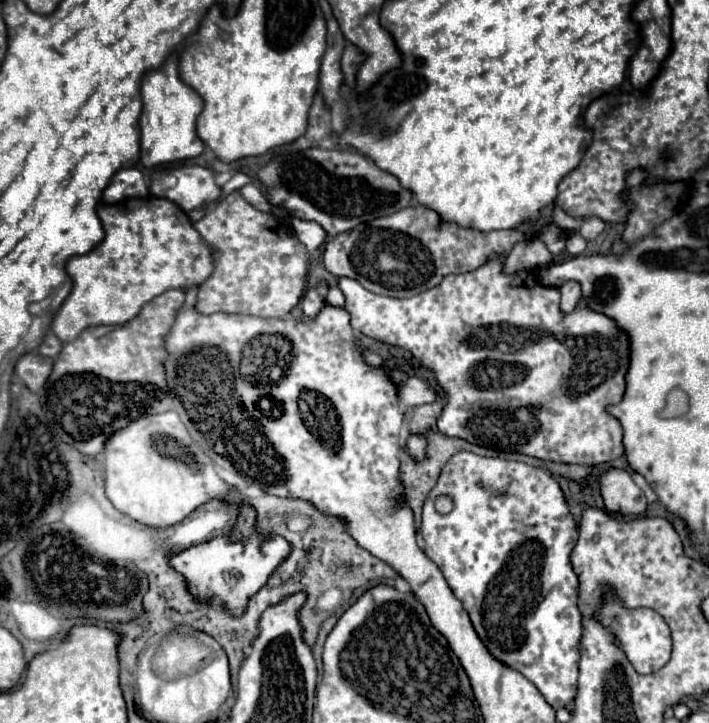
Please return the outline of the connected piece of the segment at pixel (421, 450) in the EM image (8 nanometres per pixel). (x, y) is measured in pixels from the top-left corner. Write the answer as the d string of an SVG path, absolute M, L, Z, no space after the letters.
M411 435L407 441L407 449L415 459L423 459L425 455L425 447L427 447L427 439L423 435Z

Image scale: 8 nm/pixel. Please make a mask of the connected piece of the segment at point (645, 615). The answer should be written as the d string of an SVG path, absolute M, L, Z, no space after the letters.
M609 597L597 613L597 619L607 625L629 661L639 673L659 671L671 657L671 631L667 623L653 609L627 609L615 597Z

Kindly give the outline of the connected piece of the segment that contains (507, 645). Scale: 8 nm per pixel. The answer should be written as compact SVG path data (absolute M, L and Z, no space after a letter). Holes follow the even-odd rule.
M461 451L457 455L453 455L453 459L449 459L449 463L445 465L435 489L429 493L429 499L425 501L423 507L423 523L421 523L421 535L425 539L425 555L441 569L443 577L447 579L451 591L455 593L455 597L463 603L465 611L469 613L469 619L479 635L479 639L483 641L483 645L487 647L487 651L501 663L505 663L507 667L519 671L523 677L527 677L543 695L543 699L553 707L567 707L575 695L577 695L577 675L579 675L579 641L581 641L581 613L577 609L577 589L579 589L579 579L569 563L569 553L573 551L575 543L577 543L577 525L575 519L569 513L565 495L559 487L559 483L545 471L539 467L531 467L527 463L521 461L505 461L505 459L491 459L491 457L479 457L475 453L469 451ZM439 495L447 495L453 501L453 511L449 515L439 515L435 511L435 499Z

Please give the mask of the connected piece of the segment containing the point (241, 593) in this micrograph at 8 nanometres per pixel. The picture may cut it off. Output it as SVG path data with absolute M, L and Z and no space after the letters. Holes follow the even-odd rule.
M241 507L241 515L237 521L237 527L231 535L225 537L215 537L207 543L189 547L177 555L171 557L171 565L183 573L189 591L199 599L199 601L211 601L211 599L219 599L225 603L225 607L233 613L233 615L241 615L247 607L249 597L253 597L267 581L267 577L277 569L277 565L289 555L291 545L279 537L279 535L257 535L255 533L255 511L251 507ZM251 537L259 537L261 541L261 549L267 557L267 561L257 563L253 559L245 559L243 557L243 543Z

